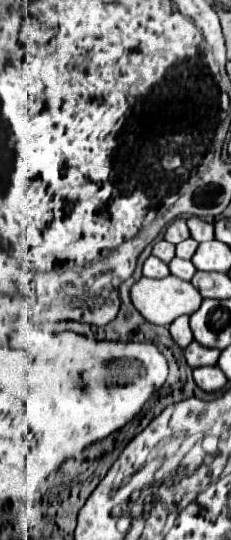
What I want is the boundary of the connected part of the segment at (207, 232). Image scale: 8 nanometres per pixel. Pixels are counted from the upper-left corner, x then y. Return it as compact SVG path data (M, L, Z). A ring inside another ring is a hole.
M189 218L187 224L189 224L193 240L205 242L205 240L213 240L215 238L215 226L211 222L205 222L201 218Z

